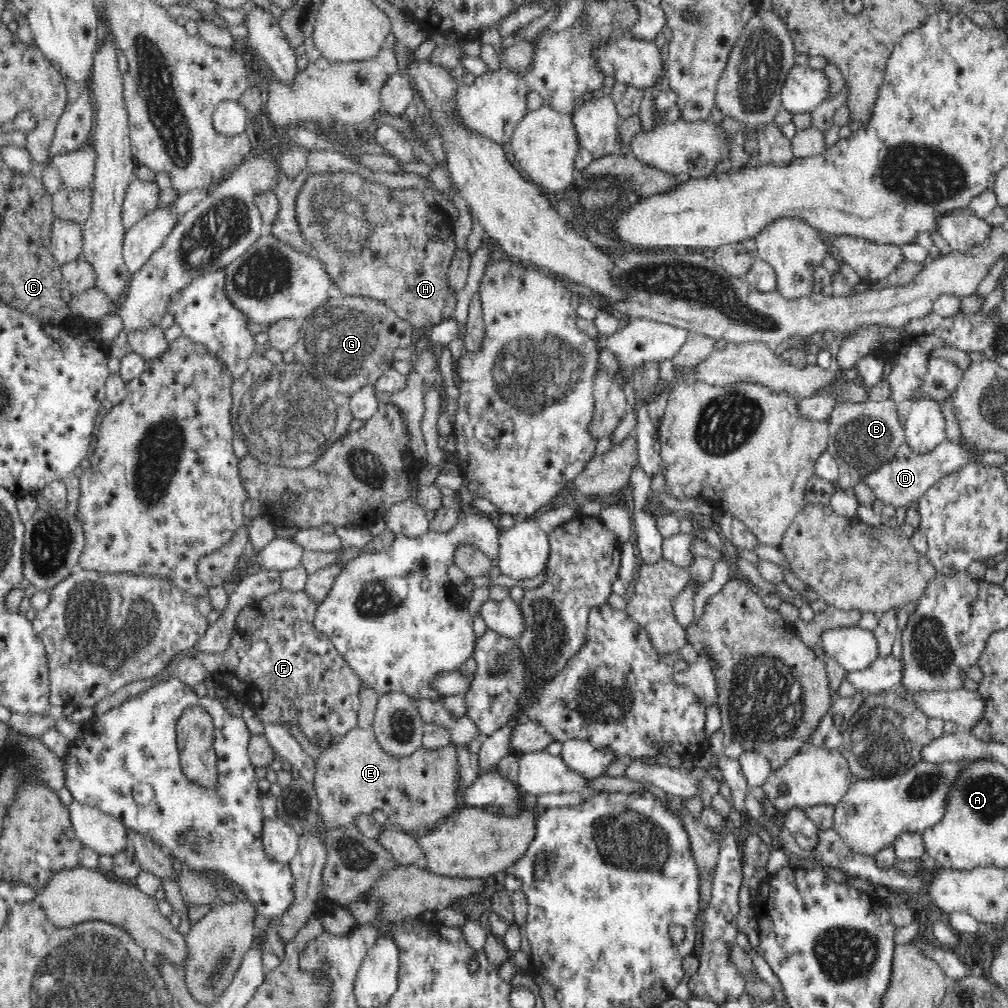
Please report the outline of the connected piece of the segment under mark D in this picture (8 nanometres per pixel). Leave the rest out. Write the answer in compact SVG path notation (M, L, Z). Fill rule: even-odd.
M947 438L947 440L944 440L944 442L934 448L934 452L928 452L924 456L911 452L905 443L897 450L895 458L888 464L880 467L878 472L872 472L866 478L859 479L873 490L875 496L880 498L884 505L890 504L895 509L902 506L911 507L912 502L922 498L922 495L935 482L938 482L948 474L960 470L964 466L968 466L968 464L980 463L982 454L985 453L985 450L980 446L976 446L964 438L960 438L958 441L950 441Z

